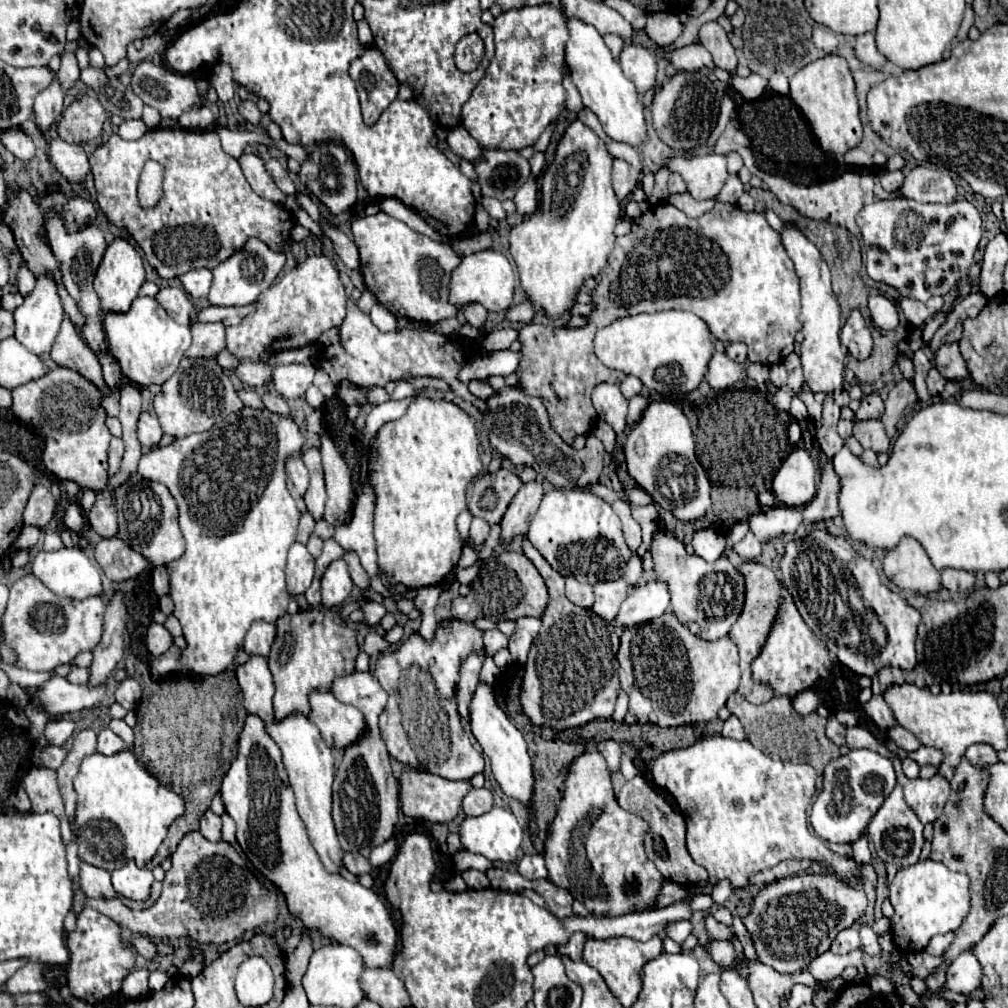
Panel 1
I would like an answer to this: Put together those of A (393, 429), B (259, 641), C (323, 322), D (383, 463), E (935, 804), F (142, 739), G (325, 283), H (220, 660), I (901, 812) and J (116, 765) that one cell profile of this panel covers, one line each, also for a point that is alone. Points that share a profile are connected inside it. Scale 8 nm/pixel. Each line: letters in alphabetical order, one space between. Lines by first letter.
A D
B
C G
E
F
H
I
J

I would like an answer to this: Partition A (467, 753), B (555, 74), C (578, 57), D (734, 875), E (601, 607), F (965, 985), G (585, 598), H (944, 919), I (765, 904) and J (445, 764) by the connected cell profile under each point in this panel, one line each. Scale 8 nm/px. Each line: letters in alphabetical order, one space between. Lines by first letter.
A J
B
C
D
E
F
G
H
I

